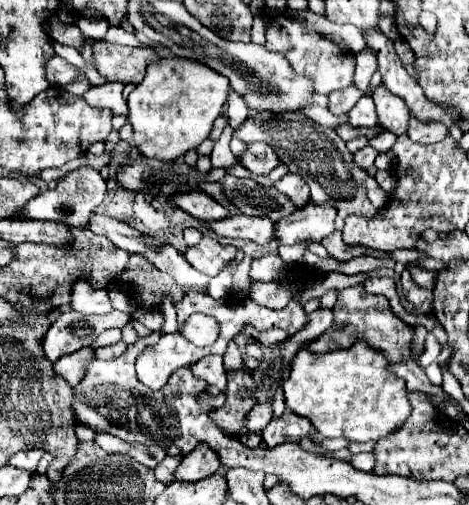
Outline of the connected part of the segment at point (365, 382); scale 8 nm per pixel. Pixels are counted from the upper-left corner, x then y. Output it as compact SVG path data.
M356 341L348 349L334 349L322 355L298 349L292 359L290 377L284 381L284 401L290 411L310 419L316 431L328 439L344 437L348 441L378 441L410 413L406 383L386 369L382 353Z

